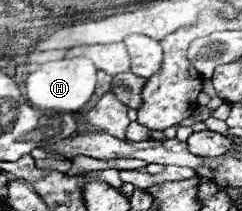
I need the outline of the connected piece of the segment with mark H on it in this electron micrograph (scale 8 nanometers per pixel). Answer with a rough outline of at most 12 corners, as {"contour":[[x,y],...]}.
{"contour":[[89,58],[47,62],[29,74],[37,110],[79,112],[95,90]]}

